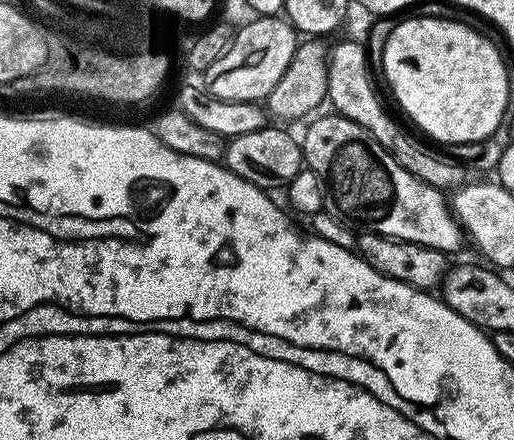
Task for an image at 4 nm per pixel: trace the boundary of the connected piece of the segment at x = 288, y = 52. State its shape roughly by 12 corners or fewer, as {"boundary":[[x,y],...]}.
{"boundary":[[287,19],[241,27],[207,70],[219,100],[263,101],[298,43]]}

